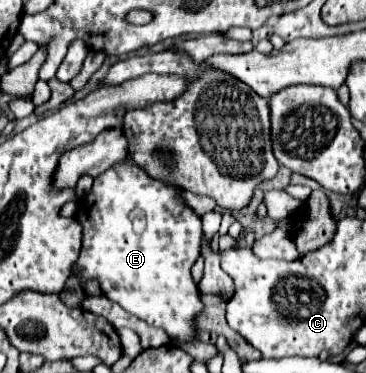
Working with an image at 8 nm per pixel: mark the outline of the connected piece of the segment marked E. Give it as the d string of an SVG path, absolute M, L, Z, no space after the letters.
M115 163L95 179L91 193L79 201L77 221L83 225L83 249L73 265L73 273L81 277L81 281L91 277L99 279L109 299L151 327L165 329L171 341L193 341L193 321L203 309L199 289L191 279L191 267L199 257L201 219L183 205L179 189L149 177L135 163Z

